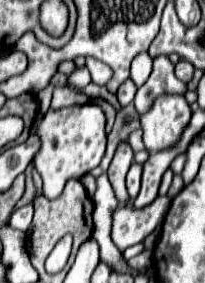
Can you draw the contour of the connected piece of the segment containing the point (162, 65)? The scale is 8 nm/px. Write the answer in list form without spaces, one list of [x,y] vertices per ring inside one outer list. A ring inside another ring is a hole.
[[[159,55],[153,59],[153,73],[147,79],[147,83],[137,91],[135,95],[135,109],[137,113],[145,113],[149,105],[155,101],[155,97],[163,93],[185,93],[187,85],[179,81],[173,73],[173,63],[167,55]]]

